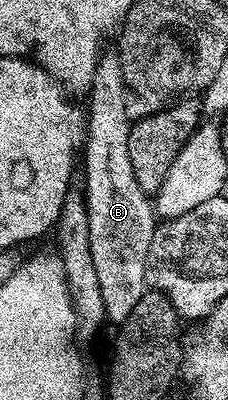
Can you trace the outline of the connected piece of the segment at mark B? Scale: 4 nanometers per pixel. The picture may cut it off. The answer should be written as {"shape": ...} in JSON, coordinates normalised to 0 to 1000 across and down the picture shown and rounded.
{"shape":[[[465,130],[421,160],[421,180],[404,190],[404,210],[386,228],[395,265],[377,295],[377,340],[368,348],[368,395],[377,385],[377,475],[368,503],[386,530],[386,610],[404,630],[404,670],[421,670],[421,693],[439,698],[439,740],[456,740],[465,793],[500,810],[561,800],[561,780],[614,760],[623,738],[640,733],[640,663],[649,660],[649,620],[667,610],[667,590],[684,563],[684,528],[662,488],[636,485],[596,460],[596,440],[579,440],[579,400],[561,400],[561,340],[579,300],[544,273],[544,190],[526,180],[526,150],[513,133]]]}

